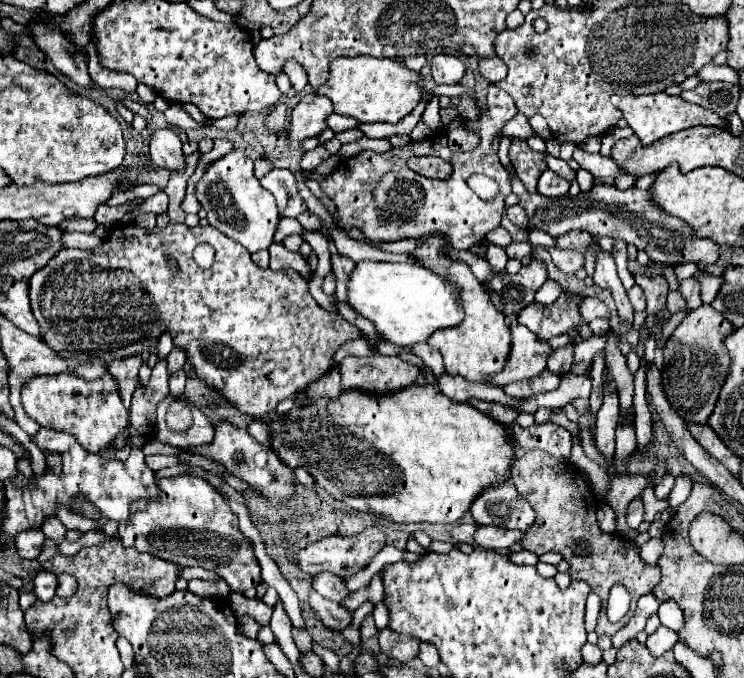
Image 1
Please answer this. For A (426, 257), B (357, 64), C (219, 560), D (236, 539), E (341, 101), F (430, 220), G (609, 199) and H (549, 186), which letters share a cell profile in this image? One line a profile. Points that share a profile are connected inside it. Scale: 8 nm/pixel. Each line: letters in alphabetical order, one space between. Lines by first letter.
A
B E
C D
F
G
H

